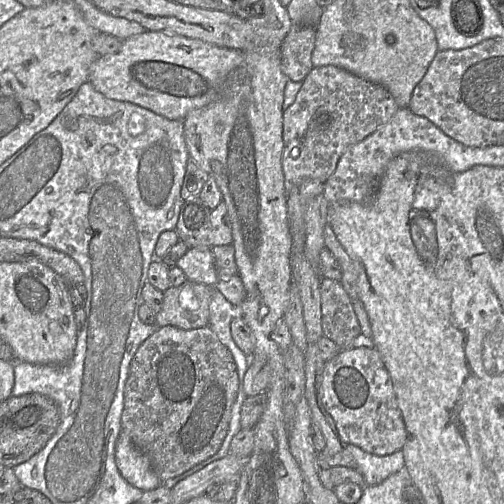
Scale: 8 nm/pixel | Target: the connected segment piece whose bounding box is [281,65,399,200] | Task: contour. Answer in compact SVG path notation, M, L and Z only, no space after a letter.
M333 65L313 67L302 81L295 101L283 110L281 163L286 200L293 187L307 180L325 183L344 151L387 123L398 109L382 85Z

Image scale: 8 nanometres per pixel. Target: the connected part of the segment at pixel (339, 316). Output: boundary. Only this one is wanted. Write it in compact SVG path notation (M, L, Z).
M321 278L320 298L324 335L341 349L351 348L361 328L349 295L339 281Z

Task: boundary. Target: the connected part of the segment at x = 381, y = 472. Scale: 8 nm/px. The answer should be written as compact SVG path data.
M348 444L347 450L353 456L356 470L362 474L367 486L378 485L390 475L405 469L401 450L383 456L369 453L354 444Z

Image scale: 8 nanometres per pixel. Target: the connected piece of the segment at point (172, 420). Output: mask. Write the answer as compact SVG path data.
M171 325L162 326L140 344L130 363L129 375L124 388L124 408L121 417L122 432L131 439L136 448L149 458L155 473L162 482L165 482L183 474L213 456L220 449L229 429L232 407L236 401L238 391L239 377L233 356L229 349L220 342L210 326L190 330Z

